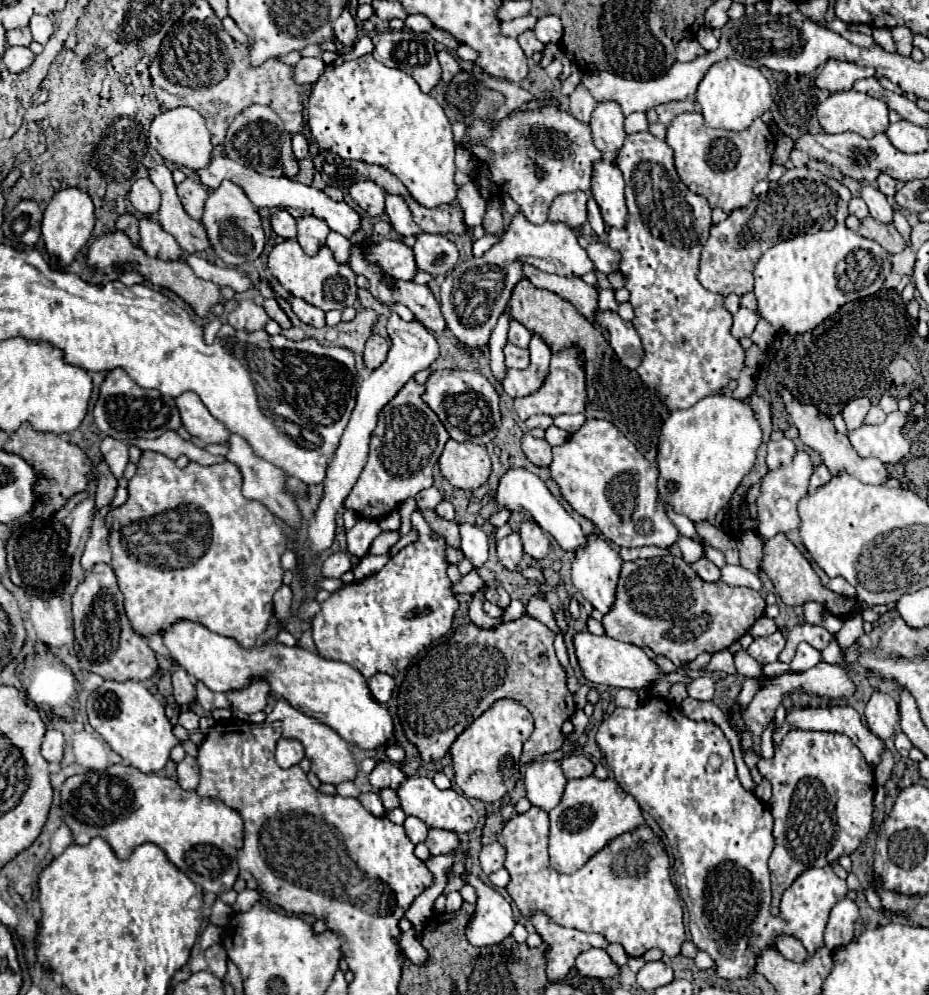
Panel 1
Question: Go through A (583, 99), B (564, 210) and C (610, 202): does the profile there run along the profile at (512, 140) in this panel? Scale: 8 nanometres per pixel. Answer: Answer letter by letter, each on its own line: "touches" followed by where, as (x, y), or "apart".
A: touches (576, 119)
B: touches (564, 193)
C: touches (592, 175)

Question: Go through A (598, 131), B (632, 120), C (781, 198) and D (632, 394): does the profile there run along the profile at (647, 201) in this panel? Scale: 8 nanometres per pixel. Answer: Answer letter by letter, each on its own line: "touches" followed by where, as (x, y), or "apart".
A: touches (622, 145)
B: touches (637, 132)
C: touches (698, 268)
D: touches (653, 388)

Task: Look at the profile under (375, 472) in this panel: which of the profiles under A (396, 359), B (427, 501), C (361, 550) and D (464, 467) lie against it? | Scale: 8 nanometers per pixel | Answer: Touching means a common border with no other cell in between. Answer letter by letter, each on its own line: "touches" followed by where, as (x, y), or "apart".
A: touches (369, 440)
B: touches (421, 490)
C: touches (370, 520)
D: touches (441, 450)

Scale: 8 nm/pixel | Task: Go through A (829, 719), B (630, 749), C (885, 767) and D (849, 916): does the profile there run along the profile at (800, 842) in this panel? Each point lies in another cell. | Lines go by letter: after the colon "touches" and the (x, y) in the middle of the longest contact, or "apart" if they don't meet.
A: touches (845, 735)
B: touches (770, 871)
C: touches (874, 776)
D: apart

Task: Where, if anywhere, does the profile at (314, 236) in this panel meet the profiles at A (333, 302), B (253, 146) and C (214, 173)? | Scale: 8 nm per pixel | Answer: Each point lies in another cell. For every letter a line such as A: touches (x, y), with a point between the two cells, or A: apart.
A: touches (305, 252)
B: apart
C: touches (319, 219)

